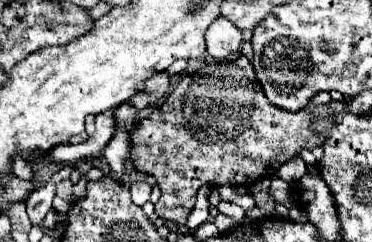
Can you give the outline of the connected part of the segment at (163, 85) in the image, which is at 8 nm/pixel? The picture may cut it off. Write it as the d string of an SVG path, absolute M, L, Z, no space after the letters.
M166 72L154 74L150 78L148 84L144 84L144 90L140 90L140 94L134 94L130 100L136 106L136 110L146 110L154 104L158 104L158 100L162 100L164 96L170 94L170 76Z

